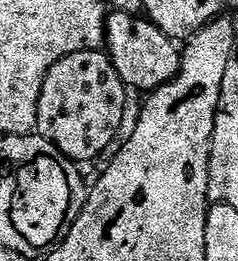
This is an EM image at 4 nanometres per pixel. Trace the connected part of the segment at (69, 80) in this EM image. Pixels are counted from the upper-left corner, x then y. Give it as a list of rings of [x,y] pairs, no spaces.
[[[104,51],[76,52],[65,56],[59,62],[55,62],[55,66],[51,66],[41,87],[37,103],[36,135],[55,145],[69,160],[93,160],[96,156],[103,155],[109,147],[114,147],[113,139],[120,134],[121,127],[125,124],[125,103],[129,100],[128,95],[130,96],[127,87],[120,80]]]

